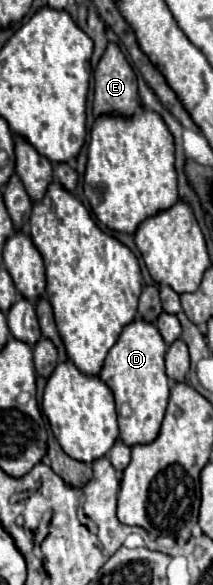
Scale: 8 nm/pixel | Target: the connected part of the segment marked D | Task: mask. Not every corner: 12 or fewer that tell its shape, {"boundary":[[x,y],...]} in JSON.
{"boundary":[[130,322],[100,380],[120,442],[156,440],[166,404],[166,344]]}

